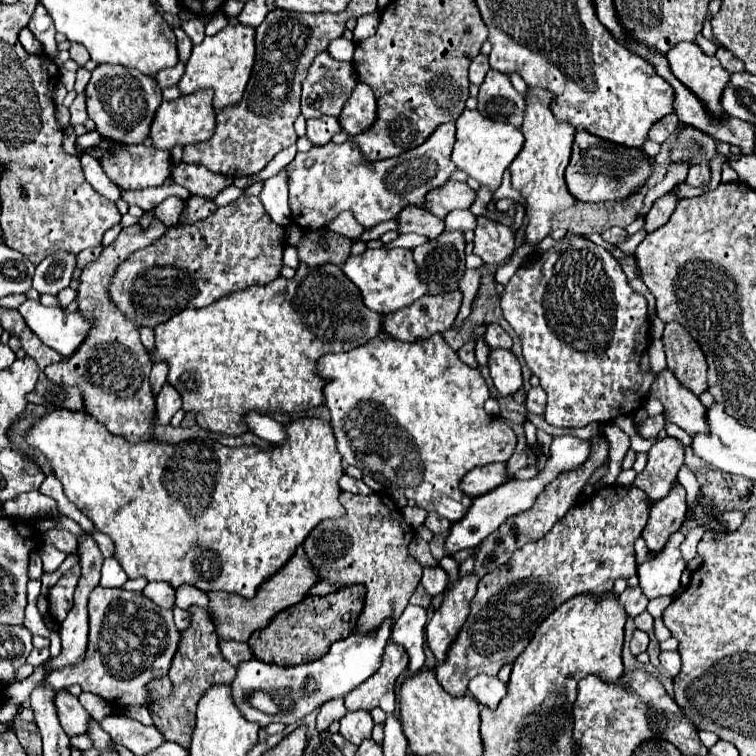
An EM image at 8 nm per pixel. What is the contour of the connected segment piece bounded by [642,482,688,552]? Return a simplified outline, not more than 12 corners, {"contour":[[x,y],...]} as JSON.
{"contour":[[676,482],[652,504],[642,538],[660,552],[686,514],[686,490]]}

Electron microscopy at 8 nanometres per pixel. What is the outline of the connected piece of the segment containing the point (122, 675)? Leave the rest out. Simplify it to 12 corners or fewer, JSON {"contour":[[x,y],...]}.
{"contour":[[96,586],[80,684],[118,708],[148,704],[180,640],[172,610]]}

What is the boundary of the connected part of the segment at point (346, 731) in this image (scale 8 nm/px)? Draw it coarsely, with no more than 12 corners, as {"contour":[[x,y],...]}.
{"contour":[[366,710],[348,712],[340,734],[360,744],[372,734],[374,720]]}

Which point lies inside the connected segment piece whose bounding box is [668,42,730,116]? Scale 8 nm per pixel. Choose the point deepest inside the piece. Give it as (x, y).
(704, 75)

